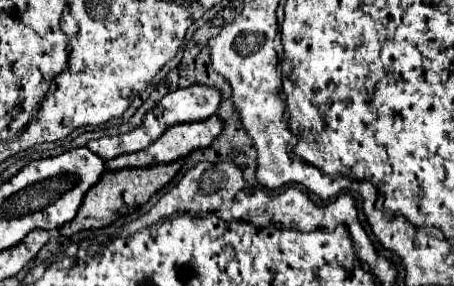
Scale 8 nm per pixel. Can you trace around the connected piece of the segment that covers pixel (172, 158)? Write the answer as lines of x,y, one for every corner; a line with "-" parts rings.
211,116
207,120
201,122
189,122
189,124
177,124
171,130
167,130
159,140
155,140
151,146
147,146
141,152
133,152
133,154
123,154
119,158
113,158
109,162
105,162
107,170
123,170
123,168
147,168
147,166
155,166
155,164
169,164
169,162
177,162
179,158
185,158
191,150
195,148
205,148
209,146
221,132
221,122
217,116

